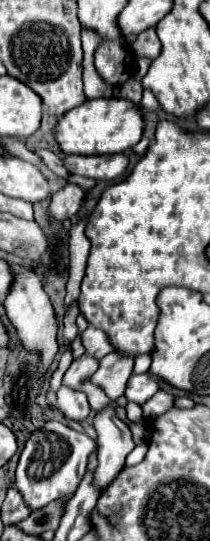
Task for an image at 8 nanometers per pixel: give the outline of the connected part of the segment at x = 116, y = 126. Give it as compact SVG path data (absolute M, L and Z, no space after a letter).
M93 98L87 100L67 114L55 124L55 140L63 154L77 154L77 156L91 156L91 154L113 154L125 152L133 148L141 140L143 132L143 116L139 106L131 104L123 98Z

